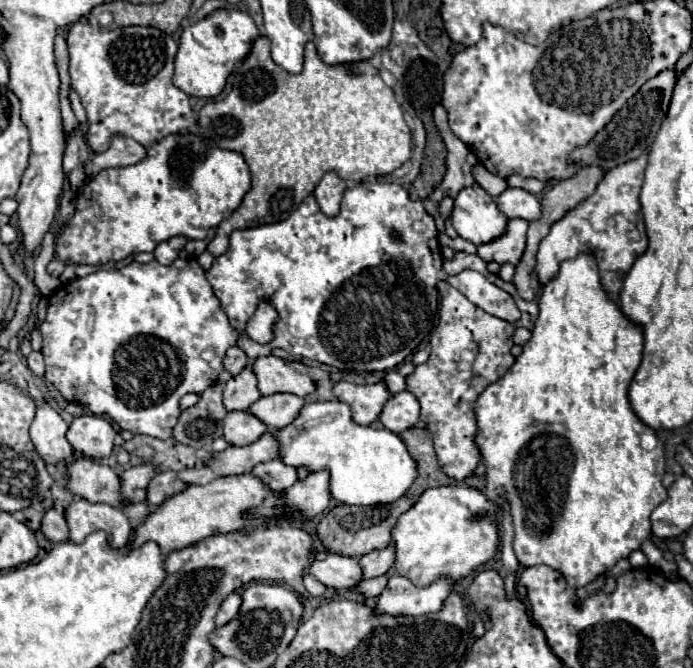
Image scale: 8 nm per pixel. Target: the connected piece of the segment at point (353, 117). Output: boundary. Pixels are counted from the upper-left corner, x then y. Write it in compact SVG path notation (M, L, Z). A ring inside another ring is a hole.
M257 38L251 52L237 66L233 90L217 102L207 102L199 112L201 138L213 142L217 148L243 154L251 170L251 190L245 194L241 206L217 226L215 238L207 244L213 256L221 256L229 246L229 234L233 230L245 230L261 224L275 224L301 204L303 198L313 194L315 186L325 172L335 172L343 180L363 180L369 176L383 176L397 170L411 158L411 132L403 120L403 112L395 100L395 94L379 78L379 70L371 62L353 62L341 66L329 66L319 60L315 44L309 42L304 49L304 65L301 74L293 76L271 60L269 40Z

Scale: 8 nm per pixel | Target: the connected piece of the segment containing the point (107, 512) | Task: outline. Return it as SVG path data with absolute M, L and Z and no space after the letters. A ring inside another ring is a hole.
M75 500L65 510L65 520L69 526L69 540L81 544L91 532L103 530L111 548L125 548L131 536L131 526L121 508L109 504L91 504L87 500Z

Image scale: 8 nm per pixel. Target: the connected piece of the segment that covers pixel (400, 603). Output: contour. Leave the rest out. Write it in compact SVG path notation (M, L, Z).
M391 576L379 596L377 612L391 616L421 616L439 612L453 584L455 582L449 578L439 578L427 588L417 588L403 576Z

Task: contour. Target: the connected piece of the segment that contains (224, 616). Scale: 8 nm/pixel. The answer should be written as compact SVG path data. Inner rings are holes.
M229 594L225 600L223 600L223 604L221 604L221 608L219 608L219 612L217 612L217 626L223 626L223 624L227 624L229 620L233 620L235 616L237 616L237 612L239 612L239 608L241 608L241 596L239 594Z

